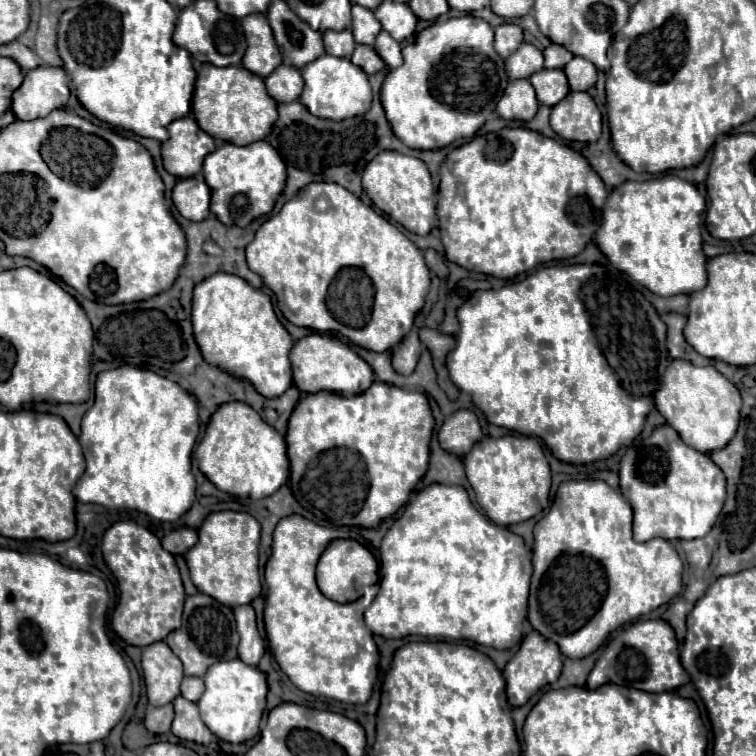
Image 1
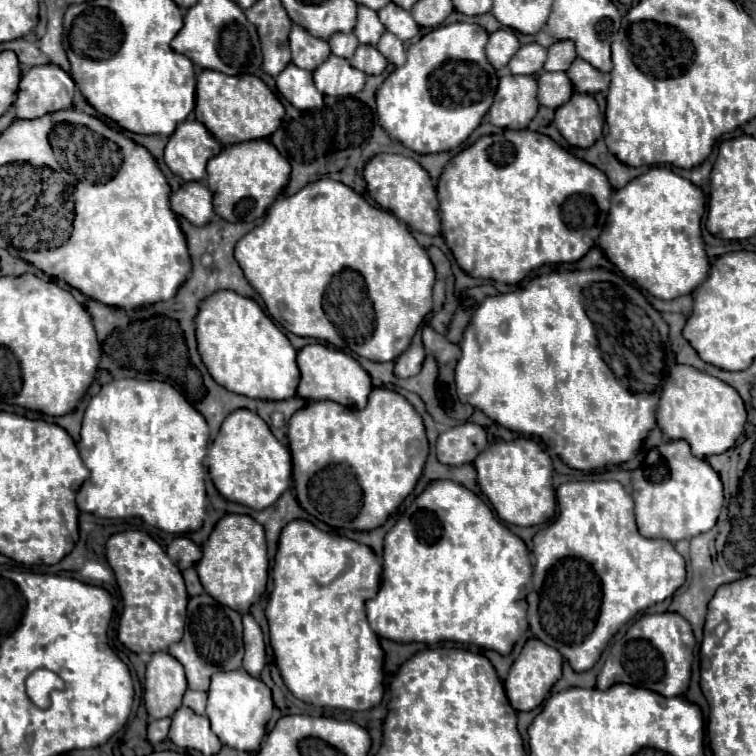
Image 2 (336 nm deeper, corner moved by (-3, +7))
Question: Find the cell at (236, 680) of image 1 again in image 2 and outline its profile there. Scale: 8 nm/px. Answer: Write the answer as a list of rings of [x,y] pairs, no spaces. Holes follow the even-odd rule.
[[[244,669],[214,673],[208,689],[206,715],[212,723],[212,731],[224,745],[240,751],[258,751],[272,709],[272,693],[262,679],[252,677]]]

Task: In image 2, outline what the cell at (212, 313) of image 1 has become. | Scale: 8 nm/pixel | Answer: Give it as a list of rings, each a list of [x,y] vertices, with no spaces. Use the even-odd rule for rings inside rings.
[[[216,291],[202,301],[200,311],[196,315],[195,326],[198,353],[208,373],[214,377],[214,381],[218,381],[218,385],[230,389],[232,393],[240,393],[252,399],[282,401],[296,395],[298,381],[300,381],[300,371],[296,363],[297,351],[288,341],[288,337],[262,311],[262,307],[254,299],[244,297],[236,291]]]

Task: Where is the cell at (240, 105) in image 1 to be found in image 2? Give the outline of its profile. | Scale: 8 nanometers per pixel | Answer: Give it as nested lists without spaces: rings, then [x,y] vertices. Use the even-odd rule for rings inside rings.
[[[204,69],[200,71],[196,83],[194,113],[196,119],[202,121],[206,129],[210,129],[214,137],[218,137],[218,141],[222,141],[222,145],[230,145],[230,143],[270,137],[270,133],[274,133],[274,129],[278,129],[278,125],[282,123],[284,107],[272,93],[272,89],[256,75],[244,73],[244,75],[228,77],[218,71]]]

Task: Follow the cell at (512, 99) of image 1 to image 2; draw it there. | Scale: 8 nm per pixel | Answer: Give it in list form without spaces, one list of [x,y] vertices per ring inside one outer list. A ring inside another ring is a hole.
[[[526,75],[500,77],[494,105],[488,111],[490,121],[502,129],[526,129],[536,113],[536,79]]]

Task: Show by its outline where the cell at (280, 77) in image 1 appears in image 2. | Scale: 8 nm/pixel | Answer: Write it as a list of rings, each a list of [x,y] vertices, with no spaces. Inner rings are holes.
[[[290,63],[278,77],[276,77],[276,89],[288,99],[296,109],[318,109],[322,105],[322,93],[314,89],[312,73],[306,69],[298,69],[294,63]]]

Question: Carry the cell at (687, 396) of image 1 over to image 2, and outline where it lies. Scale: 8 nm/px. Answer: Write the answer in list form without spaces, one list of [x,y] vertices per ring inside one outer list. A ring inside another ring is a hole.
[[[674,365],[664,383],[656,409],[656,421],[668,439],[686,439],[696,457],[710,457],[728,451],[744,431],[746,409],[734,387],[694,369],[690,365]]]

